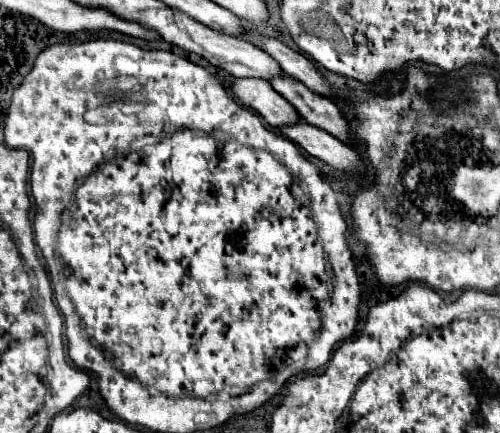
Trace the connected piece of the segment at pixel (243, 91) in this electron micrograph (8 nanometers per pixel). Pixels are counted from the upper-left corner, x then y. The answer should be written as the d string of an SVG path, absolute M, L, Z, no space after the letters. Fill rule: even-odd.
M238 78L234 80L232 90L244 106L256 110L272 128L296 124L300 120L296 108L292 108L290 102L270 86L270 82L262 82L258 78Z

